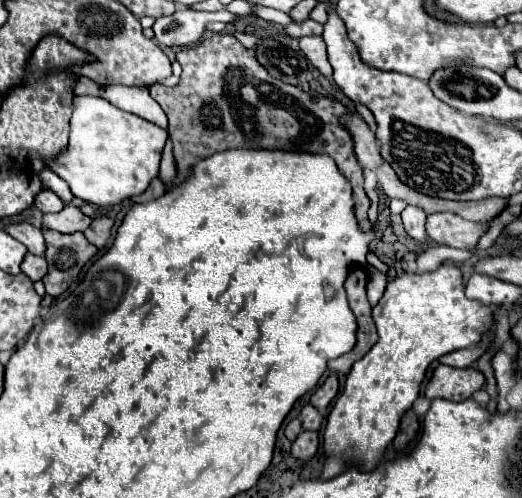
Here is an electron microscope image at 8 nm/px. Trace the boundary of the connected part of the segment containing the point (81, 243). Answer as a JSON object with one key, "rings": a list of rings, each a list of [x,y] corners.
{"rings":[[[42,227],[46,239],[46,261],[48,273],[42,279],[46,285],[46,293],[52,297],[60,297],[70,283],[74,283],[82,271],[82,267],[96,255],[96,247],[88,243],[84,233],[58,233]]]}

